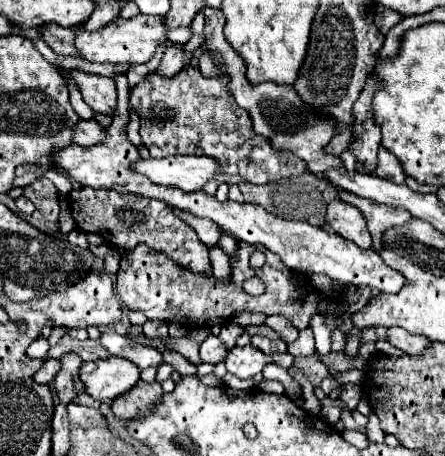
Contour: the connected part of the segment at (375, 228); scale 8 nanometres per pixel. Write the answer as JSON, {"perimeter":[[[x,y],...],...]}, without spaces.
{"perimeter":[[[338,193],[338,199],[354,205],[362,211],[362,215],[368,223],[368,229],[372,233],[372,239],[376,239],[376,241],[380,241],[384,231],[388,231],[392,227],[400,227],[412,219],[412,215],[408,215],[404,209],[376,205],[376,201],[364,201],[362,197],[352,197],[352,193]]]}

